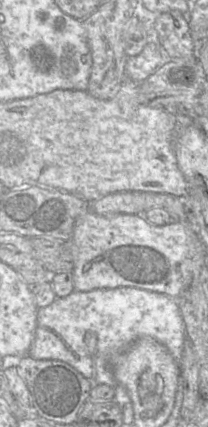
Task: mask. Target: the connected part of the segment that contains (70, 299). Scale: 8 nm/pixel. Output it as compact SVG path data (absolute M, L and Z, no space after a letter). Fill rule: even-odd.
M135 287L74 291L38 309L35 336L27 355L38 360L63 361L90 381L94 381L95 377L95 359L101 380L115 388L112 382L116 380L112 372L115 357L143 337L155 339L164 345L180 364L186 332L177 299ZM87 331L97 336L93 357L84 341Z

